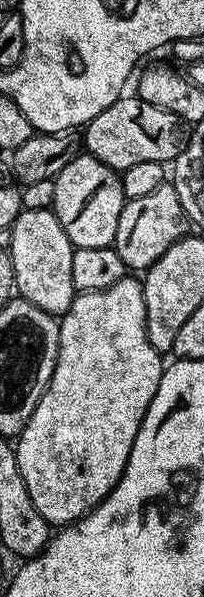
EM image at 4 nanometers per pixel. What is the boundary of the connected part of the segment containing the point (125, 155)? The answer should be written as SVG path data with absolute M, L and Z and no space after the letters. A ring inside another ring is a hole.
M137 95L119 97L112 107L100 111L96 119L84 126L84 133L85 152L115 171L127 169L136 163L171 163L181 151L186 133L188 137L187 126L172 111L156 107Z

